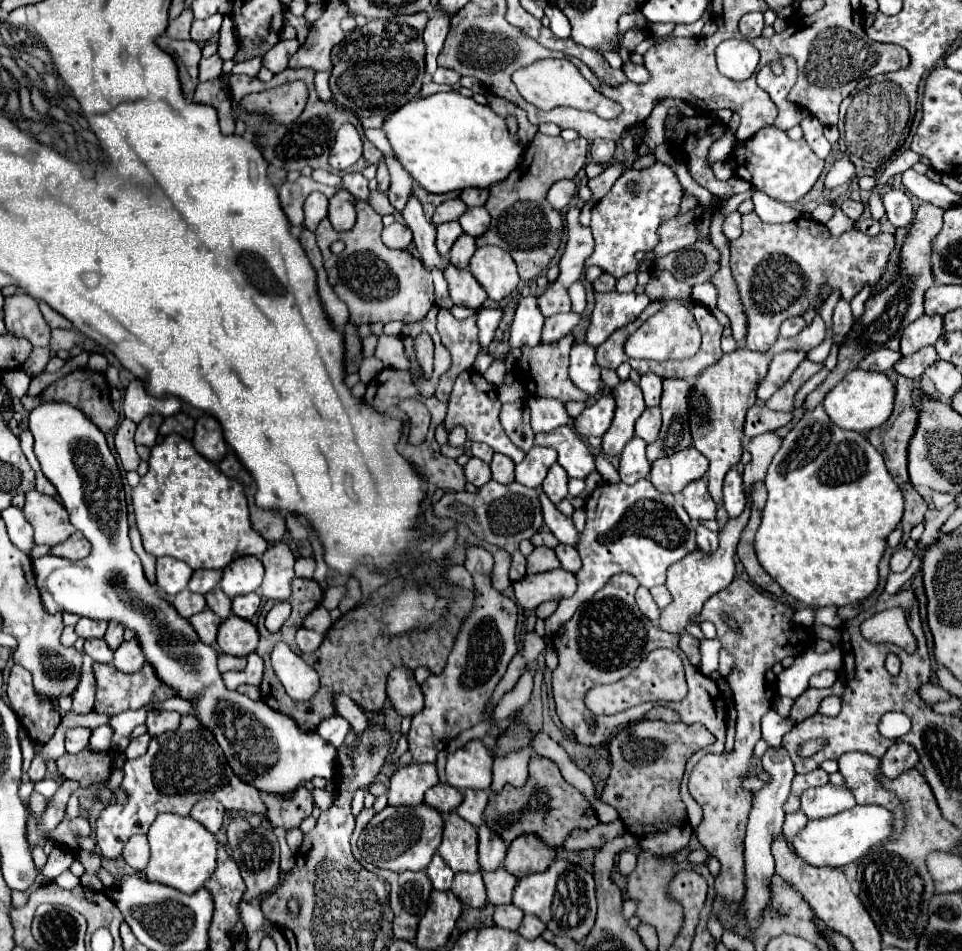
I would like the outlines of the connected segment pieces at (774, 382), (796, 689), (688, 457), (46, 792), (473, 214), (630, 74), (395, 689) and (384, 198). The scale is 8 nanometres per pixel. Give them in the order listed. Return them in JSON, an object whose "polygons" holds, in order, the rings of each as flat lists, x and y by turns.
{"polygons":[[[784,351,784,353,776,353,770,361,768,367,768,375,764,377,764,381,758,387,758,399,766,401,770,399,786,381,788,377,794,373,794,369,806,359,804,351]],[[832,647,826,653,816,653,814,649,808,649,800,653,794,663,778,675,778,693,796,699,808,689,808,681,812,675,826,669,838,673,842,668,843,654,840,647]],[[694,447,676,451,652,463,650,481,660,493,680,493,690,481,702,479,708,471,708,459]],[[43,779,34,784,35,791,38,791,47,798,52,797,58,790,59,785,53,779]],[[470,207,464,211,464,215,458,221,460,221,464,233,468,233,472,237,480,237,490,225,490,215,488,215,486,207]],[[624,47,620,48,619,54,623,60,622,69,624,69,624,73,626,73,626,77,630,81,634,81,634,83,646,83,650,79,650,73,648,73,648,69,644,65,630,63,630,54]],[[392,669,386,693,400,717,414,717,424,705,424,695,410,669]],[[372,189,370,191,370,197,368,197,368,205,380,213,380,215,386,215,386,213,394,213,390,201,388,201,388,195,386,193,378,193,378,189]]]}

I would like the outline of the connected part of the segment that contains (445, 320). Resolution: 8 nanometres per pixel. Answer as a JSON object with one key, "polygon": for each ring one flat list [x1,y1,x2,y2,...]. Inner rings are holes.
{"polygon":[[440,309,440,313,438,313,438,333,442,337,442,345,452,355,452,367,440,377,438,387,436,387,436,397,446,403,456,377,464,369,472,367,472,363,474,363,474,359,476,359,476,355,480,353,482,347,480,347,480,341,478,341,476,315,472,315,464,321,458,321,446,309]]}

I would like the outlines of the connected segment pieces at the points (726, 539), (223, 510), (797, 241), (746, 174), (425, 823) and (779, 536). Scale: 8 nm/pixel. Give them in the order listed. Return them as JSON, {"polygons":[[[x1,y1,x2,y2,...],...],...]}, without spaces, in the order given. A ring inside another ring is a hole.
{"polygons":[[[750,499,746,503,744,513,736,519,730,519,726,523,726,527,720,531,720,547,712,555,706,555,700,549,696,549,688,557,684,557,678,563,668,567,666,587,672,593,672,603,668,607,664,607,662,615,660,615,660,627,664,631,684,633,686,627,692,623,692,617,700,613,704,601,710,599,714,593,726,589,732,583,732,579,734,579,734,553,736,553,736,545,740,541,740,533,744,531,744,525,748,523,748,515,750,515,748,505,750,505]],[[172,433,164,437,162,443,152,447,150,455,150,469,148,473,140,479,138,487,132,489,132,505,134,505,134,515,138,529,142,533,144,549,156,557,168,555,174,559,180,559,188,563,194,571,196,569,224,569,228,563,232,563,238,557,244,555,254,555,262,557,264,551,268,549,264,537,252,529,250,517,248,517,248,505,244,497,244,489,240,481,226,477,220,473,220,469,206,461,194,445]],[[754,211,742,215,742,237,730,243,730,265,748,315,746,347,766,353,776,343,784,319,804,315,810,307,818,307,832,291,852,301,864,285,874,289,884,275,894,247,894,233,870,237,858,229,850,229,832,237,822,223,810,217,800,217,788,225,770,225,760,221]],[[774,125,760,129,754,137,740,143,730,153,728,163,736,177,750,181,756,189,782,203,796,203,800,197,804,197,824,169,824,161,814,155,804,139,792,141,786,131,774,129]],[[426,803,418,807,386,807,368,823,358,839,358,849,360,855,374,867,390,869,394,873,424,871,440,845,442,827,442,815]],[[818,405,806,411,796,427,782,439,782,447,768,467,768,501,762,523,756,533,756,555,762,567,780,583,780,587,806,606,844,607,866,599,878,585,878,563,886,549,886,537,898,527,904,513,900,487,892,481,882,455,870,441,854,431,840,429]]]}

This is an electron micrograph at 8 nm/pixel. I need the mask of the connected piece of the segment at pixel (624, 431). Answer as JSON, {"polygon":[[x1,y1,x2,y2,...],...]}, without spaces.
{"polygon":[[622,381,616,389,616,415,610,429,602,437,602,451,606,455,620,455,624,445,634,437,634,423,644,413,646,405,642,391,632,381]]}

